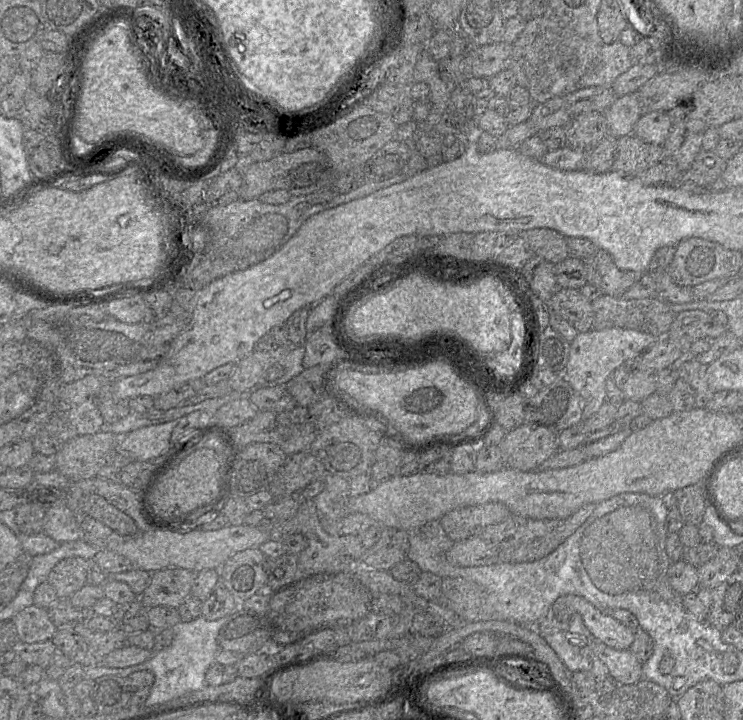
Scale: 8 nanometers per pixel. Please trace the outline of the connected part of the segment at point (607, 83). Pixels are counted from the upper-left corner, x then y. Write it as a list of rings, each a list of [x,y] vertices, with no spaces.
[[[616,40],[602,46],[599,52],[599,64],[579,80],[577,89],[590,87],[611,88],[614,81],[632,66],[630,48]]]

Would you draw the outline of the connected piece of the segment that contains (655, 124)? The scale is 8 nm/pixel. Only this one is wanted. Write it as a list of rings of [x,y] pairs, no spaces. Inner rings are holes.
[[[667,112],[643,113],[632,134],[646,143],[663,145],[673,123],[673,116]]]

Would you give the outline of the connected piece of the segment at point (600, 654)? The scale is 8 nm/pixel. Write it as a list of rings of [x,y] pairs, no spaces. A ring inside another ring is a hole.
[[[595,638],[592,639],[591,649],[618,685],[630,685],[642,679],[642,663],[629,649],[616,650]]]

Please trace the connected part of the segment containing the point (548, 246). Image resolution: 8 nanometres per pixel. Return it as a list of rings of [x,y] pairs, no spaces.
[[[547,228],[532,229],[521,234],[528,242],[535,256],[553,265],[565,260],[568,254],[567,238]]]

